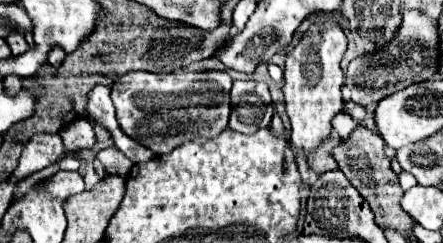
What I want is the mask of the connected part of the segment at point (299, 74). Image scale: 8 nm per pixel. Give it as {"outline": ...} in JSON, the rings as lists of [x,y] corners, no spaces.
{"outline":[[[325,22],[325,24],[313,24],[311,32],[307,32],[293,48],[293,52],[287,56],[283,70],[285,72],[283,94],[285,94],[287,116],[291,120],[289,142],[291,146],[303,152],[319,148],[319,144],[333,132],[331,120],[335,118],[335,114],[343,112],[345,100],[341,88],[345,76],[341,70],[341,60],[345,50],[347,50],[347,38],[343,30],[335,22]]]}

